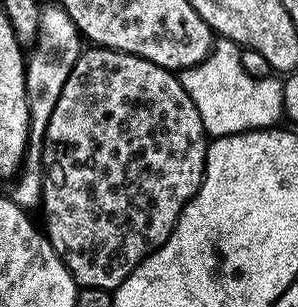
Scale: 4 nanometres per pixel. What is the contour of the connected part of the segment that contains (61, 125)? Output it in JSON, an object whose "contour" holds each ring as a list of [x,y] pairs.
{"contour":[[[91,46],[80,51],[79,61],[73,66],[69,78],[65,78],[65,86],[61,90],[61,98],[57,98],[57,106],[53,106],[53,114],[49,118],[49,126],[43,135],[41,145],[41,171],[43,173],[43,199],[41,209],[47,219],[45,235],[50,240],[63,265],[71,271],[71,277],[76,285],[83,288],[106,288],[114,290],[135,269],[146,256],[160,248],[171,236],[175,223],[183,208],[201,186],[203,176],[207,172],[207,145],[209,137],[203,128],[201,114],[191,100],[189,94],[182,88],[178,75],[170,68],[162,68],[140,56],[128,52],[118,52],[112,48]]]}

